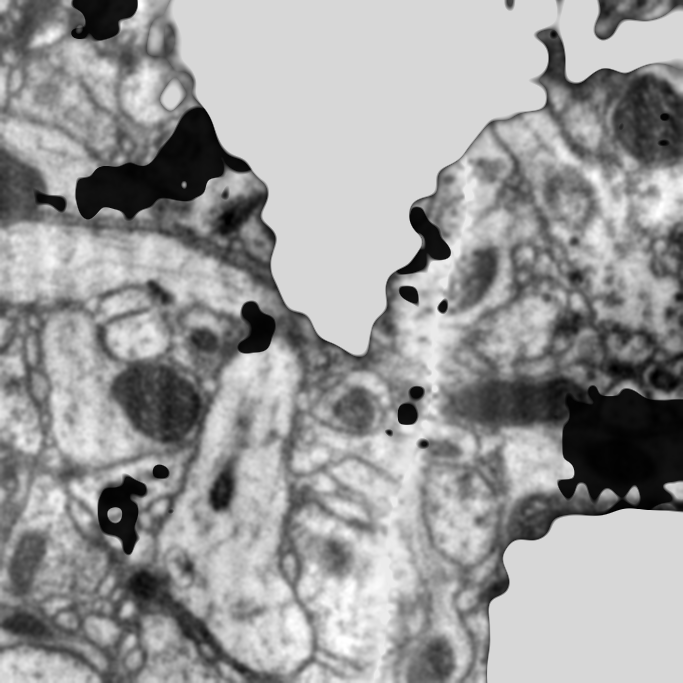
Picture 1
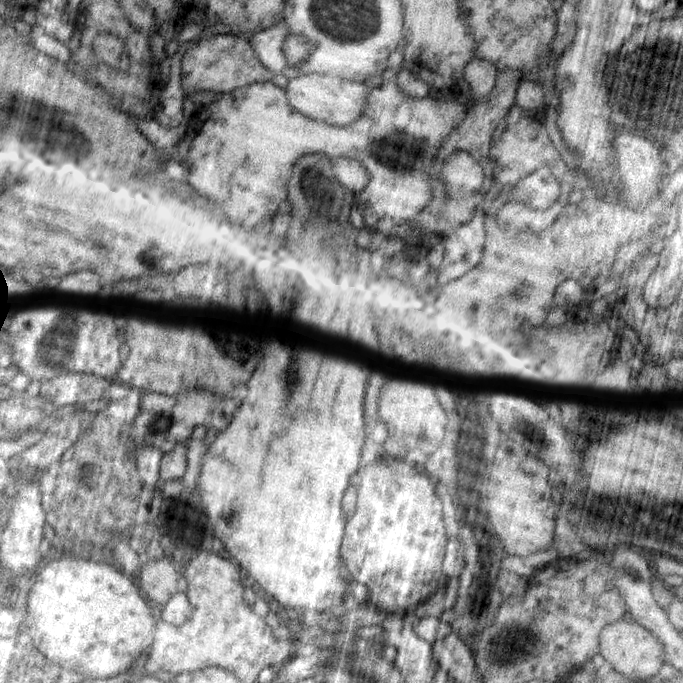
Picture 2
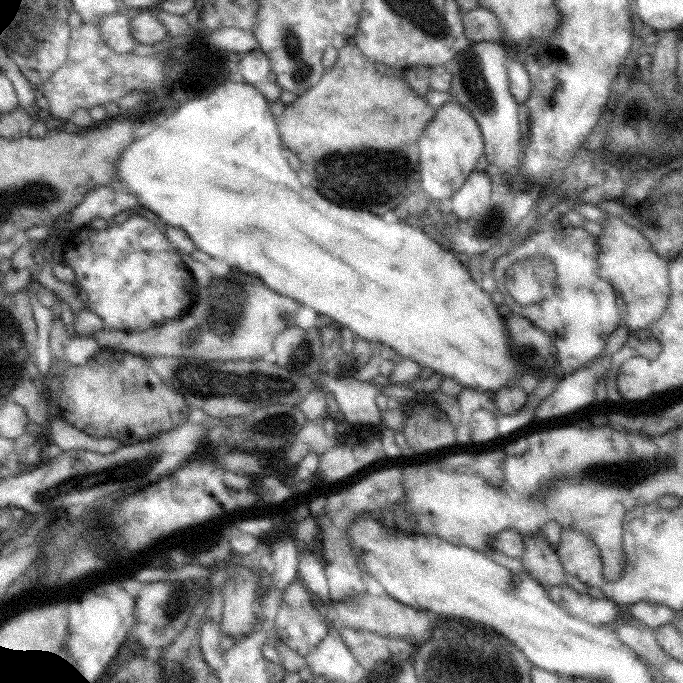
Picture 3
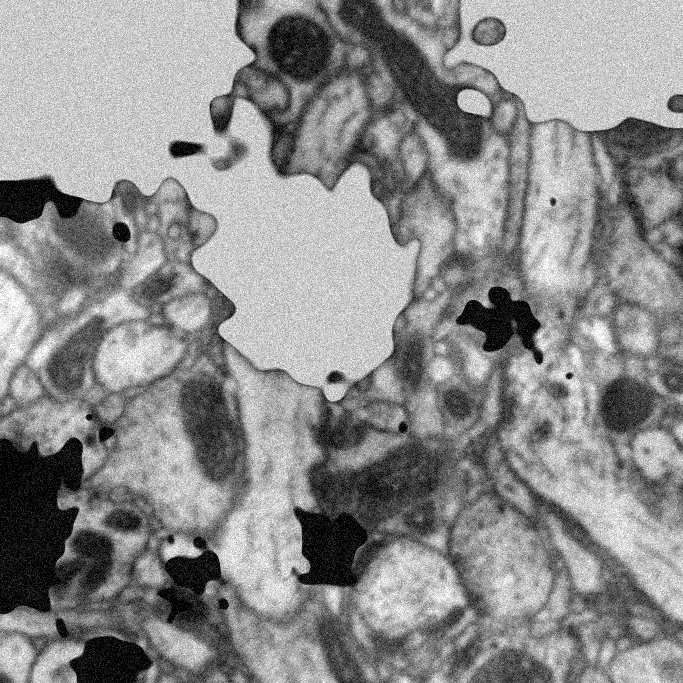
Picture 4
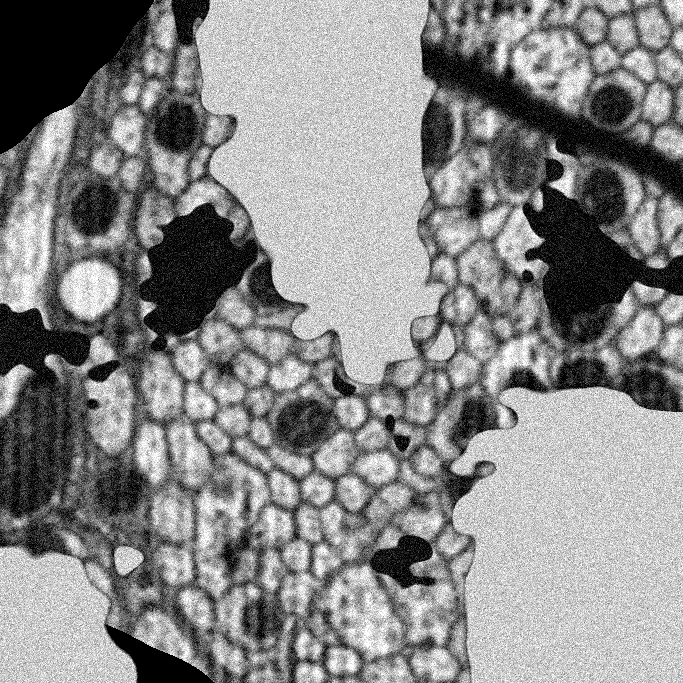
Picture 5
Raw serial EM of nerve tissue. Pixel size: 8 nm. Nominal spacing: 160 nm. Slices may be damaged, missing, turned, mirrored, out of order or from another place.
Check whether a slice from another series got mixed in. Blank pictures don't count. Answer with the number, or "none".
5

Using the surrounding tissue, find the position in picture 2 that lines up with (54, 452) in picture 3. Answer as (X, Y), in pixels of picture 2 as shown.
(582, 556)

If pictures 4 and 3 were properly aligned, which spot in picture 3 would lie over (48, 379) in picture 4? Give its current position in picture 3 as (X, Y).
(464, 47)

